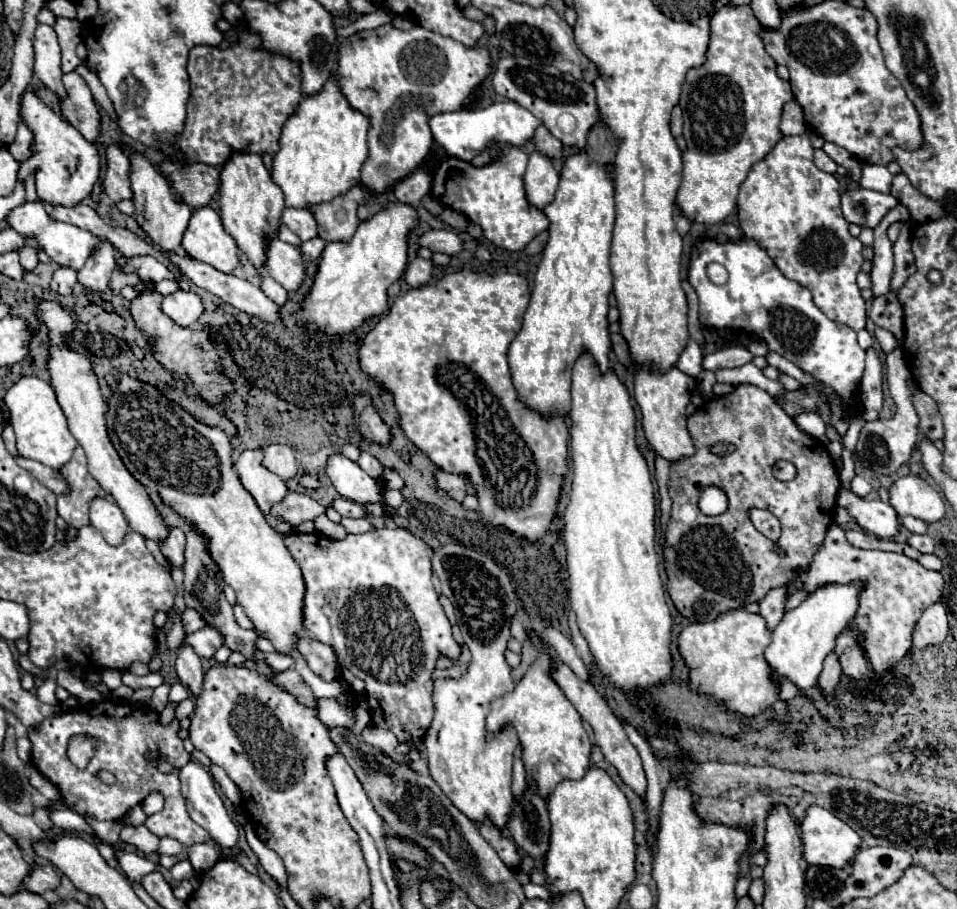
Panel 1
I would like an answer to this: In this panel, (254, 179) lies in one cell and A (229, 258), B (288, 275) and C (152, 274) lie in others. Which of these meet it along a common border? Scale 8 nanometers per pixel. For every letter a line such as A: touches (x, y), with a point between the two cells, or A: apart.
A: touches (227, 231)
B: touches (266, 253)
C: apart

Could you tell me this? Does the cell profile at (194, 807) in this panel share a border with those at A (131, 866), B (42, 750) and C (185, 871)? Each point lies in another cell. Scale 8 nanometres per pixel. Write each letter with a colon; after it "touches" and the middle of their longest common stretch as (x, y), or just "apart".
A: apart
B: touches (185, 803)
C: apart

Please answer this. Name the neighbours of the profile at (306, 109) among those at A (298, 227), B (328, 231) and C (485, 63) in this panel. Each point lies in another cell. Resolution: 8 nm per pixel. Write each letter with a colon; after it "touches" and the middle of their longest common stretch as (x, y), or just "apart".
A: touches (295, 207)
B: touches (333, 197)
C: touches (364, 115)

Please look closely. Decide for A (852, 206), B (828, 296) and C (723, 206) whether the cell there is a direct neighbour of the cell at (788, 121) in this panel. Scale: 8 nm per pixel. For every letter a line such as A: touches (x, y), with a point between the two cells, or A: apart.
A: apart
B: touches (796, 134)
C: touches (781, 115)

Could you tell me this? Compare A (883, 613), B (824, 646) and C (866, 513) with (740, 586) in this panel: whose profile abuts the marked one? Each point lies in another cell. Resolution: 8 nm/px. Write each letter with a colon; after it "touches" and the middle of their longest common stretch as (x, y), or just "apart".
A: touches (822, 543)
B: apart
C: touches (836, 496)

